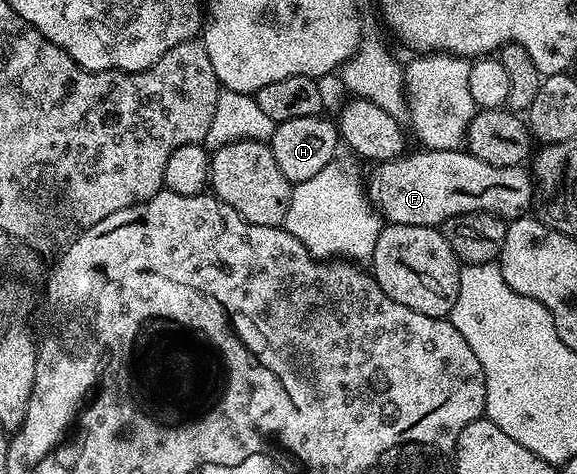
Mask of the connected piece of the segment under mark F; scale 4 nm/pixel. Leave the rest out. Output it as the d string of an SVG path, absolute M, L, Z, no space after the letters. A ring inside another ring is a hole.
M466 149L418 150L415 152L412 150L398 159L388 159L378 164L374 198L377 200L382 218L387 223L438 228L454 215L482 211L510 221L520 218L526 212L523 210L530 203L532 206L536 198L533 175L526 166L489 165L481 161L481 157L473 157Z

